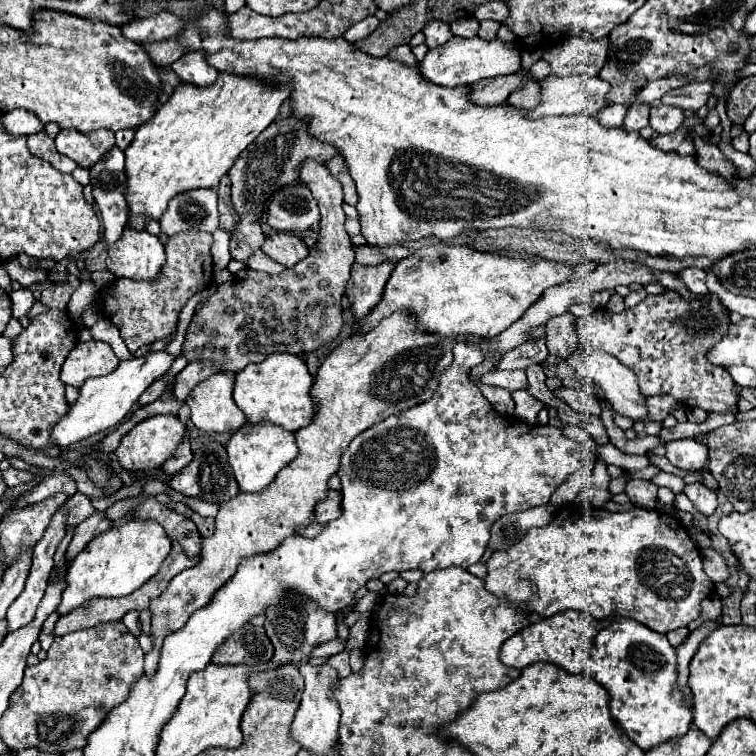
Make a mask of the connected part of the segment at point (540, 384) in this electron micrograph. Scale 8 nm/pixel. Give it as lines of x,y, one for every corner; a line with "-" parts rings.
530,365
530,367
526,369
526,375
528,375
528,391
530,391
532,395
536,395
540,401
544,401
546,405
558,409
558,405
560,405
562,401
558,401
558,399
552,395
552,391
548,391
548,387
544,385
546,375
544,375
542,367
540,367
540,365

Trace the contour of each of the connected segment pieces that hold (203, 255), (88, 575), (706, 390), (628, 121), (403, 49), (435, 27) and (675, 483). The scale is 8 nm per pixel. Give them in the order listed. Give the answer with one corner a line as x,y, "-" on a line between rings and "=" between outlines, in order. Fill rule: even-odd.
196,229
178,233
170,237
170,241
166,243
166,263
162,265
160,275
156,279
142,283
132,279
116,279
112,285
104,287
98,293
96,305
100,313
118,327
126,347
132,353
146,343
154,343
158,339
170,337
186,301
196,291
212,283
214,269
212,269
210,247
212,247
212,233
204,233
=
128,521
120,527
112,527
96,535
68,565
68,585
62,593
62,603
58,605
60,615
82,607
96,597
124,597
134,593
158,573
170,549
170,539
162,533
162,527
154,525
152,521
=
674,293
664,295
648,295
632,309
624,309
622,313
612,313
608,309
596,309
588,317
576,319
578,345
584,349
598,349
612,357
616,357
622,365
626,365
638,379
638,387
644,397
650,395
672,395
684,407
700,407
706,413
736,409
738,403
738,385
732,381
730,373
718,365
710,365
706,361
706,349
724,337
730,325
730,311
718,301
718,297
710,295
710,305
706,301
682,301
674,297
=
632,105
624,117
624,125
622,129
624,131
640,131
642,127
648,125
648,111
650,111
650,105
=
408,45
394,47
394,49
388,53
388,57
390,57
392,61
400,61
402,65
408,65
408,67
414,67
414,65
418,65
418,59
414,57
414,53
410,51
410,47
408,47
=
430,21
430,23
426,23
426,27
422,29
422,33
426,35
428,49
440,47
440,45
444,45
452,37
450,25
444,23
444,21
=
658,473
650,479
650,483
658,485
658,487
668,487
672,489
674,493
682,493
684,491
685,483
684,479
676,477
676,475
670,475
670,473

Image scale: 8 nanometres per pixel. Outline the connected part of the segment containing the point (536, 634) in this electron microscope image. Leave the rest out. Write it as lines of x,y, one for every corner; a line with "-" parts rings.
562,611
550,619
542,619
534,625
512,635
500,651
500,661
514,669
524,669
536,661
548,661
558,665
570,674
590,674
592,676
592,647
596,637
594,619
578,611

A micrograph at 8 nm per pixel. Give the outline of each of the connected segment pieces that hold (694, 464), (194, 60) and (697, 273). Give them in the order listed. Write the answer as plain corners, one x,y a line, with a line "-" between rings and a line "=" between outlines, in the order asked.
678,439
666,445
664,457
678,469
698,471
706,465
708,447
702,445
698,439
=
204,51
186,53
186,57
180,57
172,63
172,69
184,83
192,83
198,87
212,85
218,75
218,71
212,65
208,65
=
688,267
678,275
682,277
682,281
686,281
686,285
688,285
688,289
692,293
698,293
698,295
706,295
708,293
708,289
706,289
706,271
696,269
696,267

